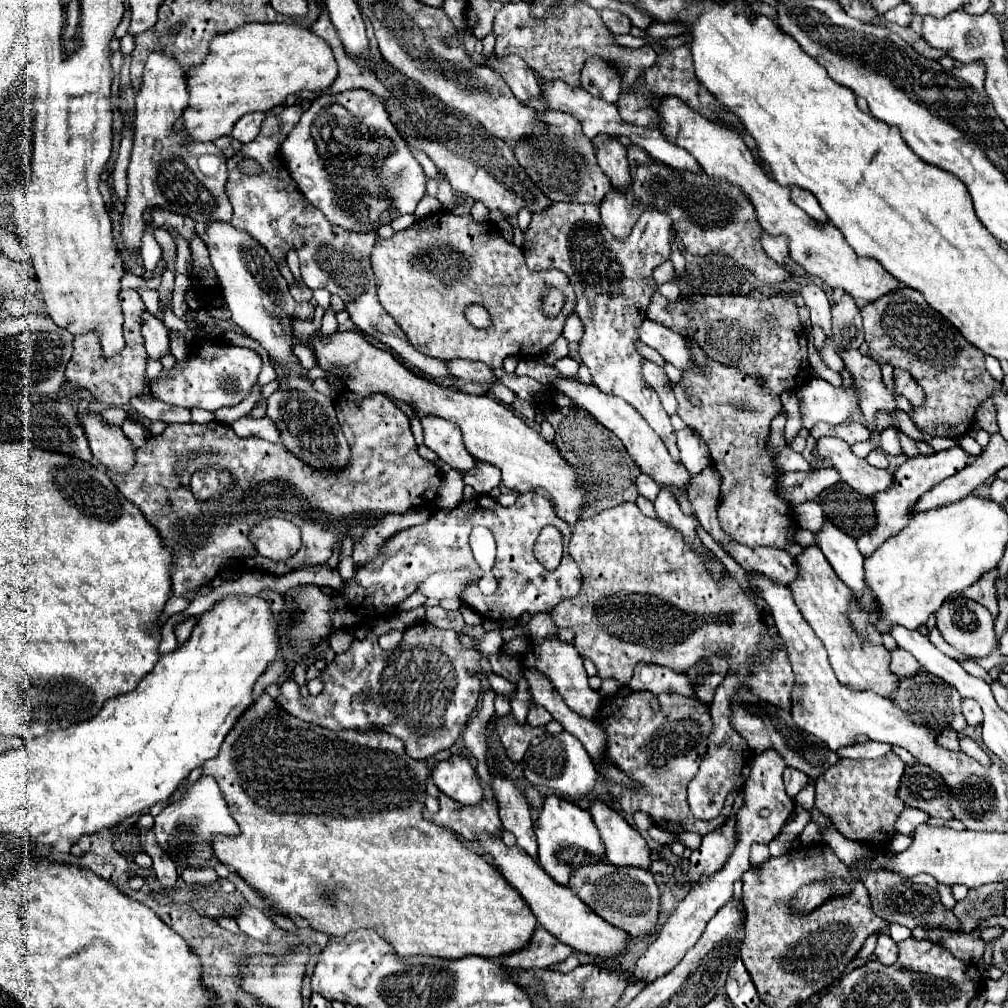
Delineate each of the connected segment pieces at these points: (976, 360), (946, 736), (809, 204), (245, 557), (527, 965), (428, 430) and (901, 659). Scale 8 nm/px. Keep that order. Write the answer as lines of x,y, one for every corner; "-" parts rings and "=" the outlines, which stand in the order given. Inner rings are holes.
900,286
894,292
888,292
886,296
868,302
860,308
862,320
864,320
864,336
866,344
870,348
870,356
876,364
902,368
910,372
910,376
916,380
916,384
924,390
924,404
922,408
914,408
910,412
910,420
916,424
916,428
922,432
922,436
940,436
940,438
960,438
970,430
972,418
976,408
992,394
992,388
996,382
988,374
984,366
984,352
976,346
972,346
942,314
938,314
930,304
926,304
924,296
914,290
=
951,729
944,730
942,734
938,735
937,744
945,749
958,752
960,751
960,742
957,735
955,735
955,731
=
794,186
794,188
792,188
792,202
796,202
796,204
798,204
810,218
814,218
816,222
820,222
820,224
822,224
822,222
828,222
828,218
826,218
826,214
824,214
824,210
820,208
816,196
812,196
810,192
806,192
806,190
=
340,390
340,394
334,398
334,404
336,404
336,414
338,414
340,428
342,428
342,432
344,432
344,436
346,436
346,440
348,440
348,444
350,444
350,450
352,450
352,460
350,460
348,468
342,470
342,472
338,472
338,474
334,474
334,472
316,472
316,470
312,470
310,466
306,466
302,460
298,460
296,456
292,456
290,452
286,452
286,448
284,448
280,442
278,442
278,444
272,444
272,442
266,442
266,440
260,440
260,438
238,438
230,426
218,424
218,422
208,422
208,424
192,424
192,422
188,422
188,424
168,424
162,434
152,436
142,448
138,448
138,452
136,452
136,464
132,466
130,472
126,472
126,474
114,474
114,472
112,472
112,474
110,474
112,482
114,482
116,488
126,496
126,500
134,502
134,504
142,510
142,514
148,518
148,522
158,528
158,532
162,534
162,538
166,540
166,544
174,550
174,554
176,554
176,562
174,562
174,568
172,568
172,592
174,592
174,596
186,596
188,592
194,592
196,588
200,588
200,586
204,586
206,582
210,582
210,580
212,580
220,570
224,570
224,568
230,568
230,570
248,570
248,568
254,568
254,570
264,570
264,572
268,572
268,574
280,576
280,574
292,572
292,570
302,568
302,566
324,564
324,562
332,556
332,550
334,550
334,544
336,544
336,542
342,542
346,536
352,536
352,540
358,542
358,540
362,538
362,534
364,534
366,530
370,530
382,516
386,516
386,514
404,514
406,510
418,508
418,506
424,504
424,494
426,494
426,490
430,490
432,482
440,482
442,474
440,474
440,470
438,470
432,462
420,458
420,454
418,454
418,450
416,450
418,446
416,446
414,436
412,436
412,432
410,432
408,416
406,416
388,396
384,396
384,394
372,394
372,396
368,396
368,398
360,398
360,396
354,396
354,392
350,392
350,390
-
184,458
188,458
188,460
186,460
186,464
182,464
182,472
176,472
180,460
184,460
-
208,460
212,460
214,466
228,468
228,470
236,476
236,488
230,490
226,496
222,496
220,502
214,502
214,504
198,502
198,500
194,500
194,496
190,494
190,476
192,476
198,468
204,468
204,464
206,464
-
260,516
262,516
262,518
282,516
282,518
290,520
292,524
296,524
296,526
302,530
302,546
300,546
300,550
298,550
294,556
290,556
290,560
274,562
274,560
264,558
264,556
260,556
260,554
252,554
252,544
250,544
246,532
248,532
254,524
260,522
=
536,928
530,942
522,950
500,956
500,960
506,968
530,970
530,968
548,968
556,962
562,962
570,954
572,954
572,948
562,944
544,928
=
424,416
420,422
424,428
424,444
434,450
442,462
460,472
474,468
474,458
470,452
466,452
466,446
462,444
462,432
456,424
436,416
=
894,648
890,650
890,670
896,676
914,676
916,672
922,672
924,668
914,660
914,656
910,656
910,652
902,648

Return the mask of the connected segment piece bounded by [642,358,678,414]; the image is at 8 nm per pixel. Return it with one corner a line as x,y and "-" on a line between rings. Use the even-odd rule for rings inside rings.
644,358
642,360
642,376
656,390
656,394
660,396
664,410
668,414
674,414
676,408
678,408
678,404
676,404
676,398
674,398
674,394
670,390
670,380
668,380
666,372
658,364
654,364
654,362
650,362
650,360

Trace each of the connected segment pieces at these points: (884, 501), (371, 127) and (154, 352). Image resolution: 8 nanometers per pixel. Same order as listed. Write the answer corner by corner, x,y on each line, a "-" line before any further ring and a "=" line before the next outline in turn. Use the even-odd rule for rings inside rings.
952,446
950,450
932,454
932,456
914,456
914,460
906,460
896,472
894,472
894,486
886,492
880,492
874,496
874,506
876,506
876,526
872,530
868,530
864,536
858,538
858,550
862,552
864,558
868,558
886,538
898,534
902,528
906,528
906,524
910,524
912,516
914,516
914,504
918,504
918,500
936,484
940,484
942,480
958,474
964,466
968,464
968,454
960,448
960,446
=
346,90
334,96
330,94
320,96
302,114
300,122
284,140
280,152
290,176
296,180
304,198
312,206
320,208
322,214
332,224
346,226
352,232
372,232
372,230
378,230
380,224
392,222
394,216
398,214
414,214
416,204
422,200
426,192
426,178
424,178
422,166
410,154
410,150
406,148
406,142
390,122
384,100
368,90
-
324,164
340,164
338,182
332,180
334,176
328,174
-
344,196
354,196
354,208
346,206
348,202
344,200
=
150,312
142,314
142,336
146,342
148,358
162,360
162,356
170,354
168,328
158,318
154,318

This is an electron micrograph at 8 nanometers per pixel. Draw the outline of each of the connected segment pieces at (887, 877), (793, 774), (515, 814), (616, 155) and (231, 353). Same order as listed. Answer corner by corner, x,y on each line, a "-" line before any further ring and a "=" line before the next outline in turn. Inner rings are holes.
868,872
862,878
864,886
870,892
874,912
884,918
890,924
900,924
910,930
916,926
920,928
940,928
940,930
952,930
952,932
962,932
960,930
960,920
950,908
944,908
940,902
940,894
936,888
930,888
926,884
914,884
910,880
904,880
900,876
894,876
894,872
=
786,768
784,770
784,786
786,786
786,792
794,798
804,786
808,784
808,776
804,772
798,772
796,768
=
500,776
494,778
494,790
496,790
496,800
500,806
500,820
504,830
516,836
518,848
528,852
530,858
538,860
538,844
534,840
534,826
526,798
522,796
520,790
514,788
510,780
504,780
=
614,138
608,144
602,144
596,150
598,166
604,170
604,174
610,178
612,188
618,192
628,192
630,190
630,164
626,156
626,148
=
206,342
206,344
192,344
190,346
190,360
184,370
172,368
170,372
162,372
156,384
150,384
152,394
170,404
170,406
184,406
184,408
204,408
204,410
218,410
222,406
236,406
246,396
250,396
258,374
260,374
260,354
250,348
240,348
222,342

